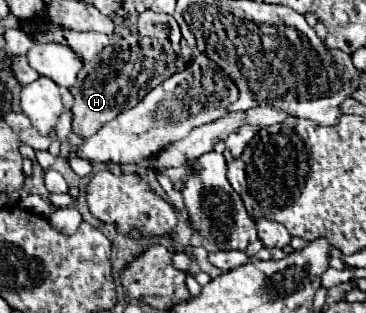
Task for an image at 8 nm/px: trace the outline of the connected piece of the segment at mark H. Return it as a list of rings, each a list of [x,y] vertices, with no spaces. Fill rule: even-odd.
[[[128,35],[102,49],[90,63],[78,73],[76,85],[70,89],[74,95],[72,107],[72,131],[80,139],[92,137],[104,123],[112,121],[120,113],[138,105],[138,101],[160,85],[170,75],[182,71],[188,65],[190,53],[180,45],[174,47],[168,39],[150,39],[140,35]]]

